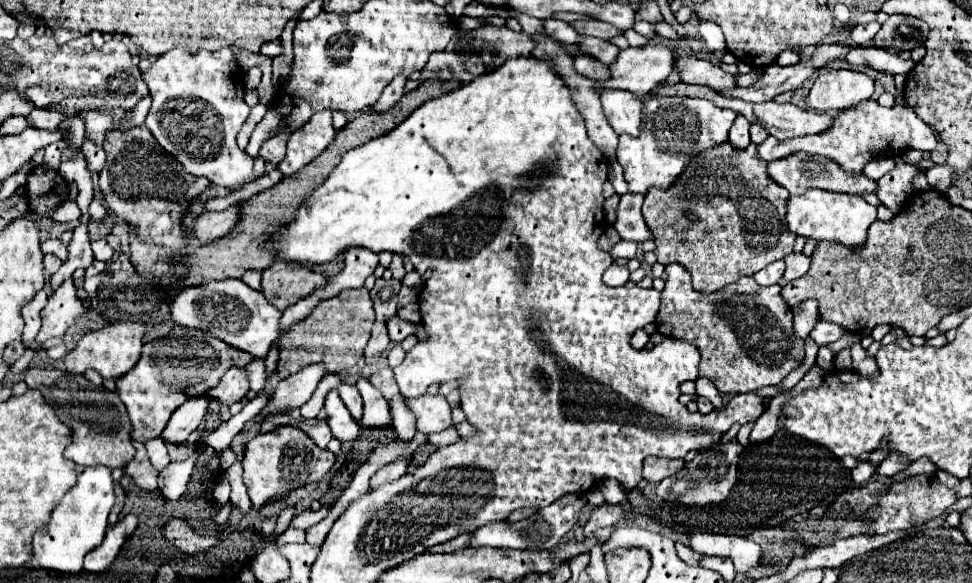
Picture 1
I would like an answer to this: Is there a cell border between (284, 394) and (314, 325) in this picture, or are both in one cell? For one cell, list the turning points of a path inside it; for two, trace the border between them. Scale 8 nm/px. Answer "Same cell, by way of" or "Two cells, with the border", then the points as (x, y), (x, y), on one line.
Two cells, with the border (281, 377), (287, 377), (288, 375), (298, 372), (299, 370), (301, 370), (301, 368), (308, 366)

